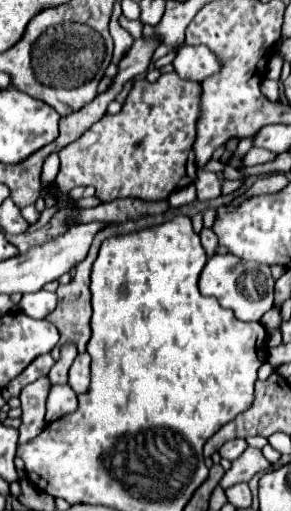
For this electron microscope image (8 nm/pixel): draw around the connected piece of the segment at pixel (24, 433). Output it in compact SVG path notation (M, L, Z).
M38 377L38 381L26 385L20 393L22 401L22 425L20 425L20 439L18 443L26 443L34 439L46 425L44 413L46 413L46 399L50 393L50 379Z

